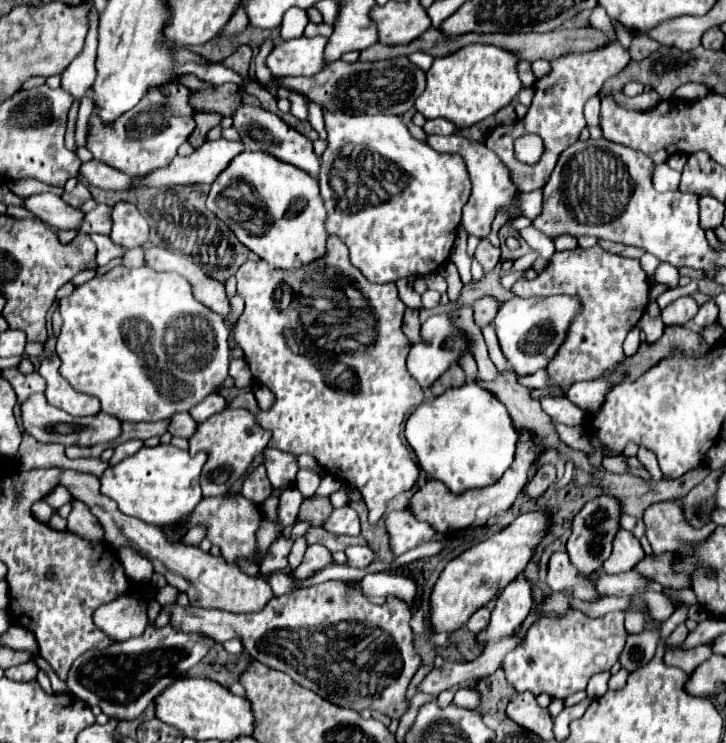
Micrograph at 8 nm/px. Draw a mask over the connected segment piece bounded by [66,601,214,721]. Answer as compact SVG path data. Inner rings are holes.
M148 603L148 625L146 631L128 641L114 643L104 651L86 651L80 655L68 673L68 689L86 705L98 705L104 715L116 719L138 717L148 703L152 703L164 687L168 687L176 675L194 667L214 645L214 641L200 633L184 633L172 625L154 627L154 619L160 613L158 603Z

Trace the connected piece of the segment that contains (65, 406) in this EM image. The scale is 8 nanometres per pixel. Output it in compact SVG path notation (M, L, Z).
M58 355L46 357L40 363L38 373L46 379L46 399L50 405L74 415L74 417L88 417L100 413L100 403L92 399L92 395L78 393L70 387L70 383L60 375L60 359Z

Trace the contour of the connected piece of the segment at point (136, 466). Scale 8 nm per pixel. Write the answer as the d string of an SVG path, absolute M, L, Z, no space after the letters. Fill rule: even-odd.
M160 443L158 447L142 447L136 455L108 467L100 479L100 493L118 503L124 515L136 517L148 525L166 527L184 515L190 515L196 503L202 501L200 471L206 455L200 451L190 457L174 445Z

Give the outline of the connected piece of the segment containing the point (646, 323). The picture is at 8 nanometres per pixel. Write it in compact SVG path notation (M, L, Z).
M644 315L644 319L638 323L638 327L646 333L646 343L652 345L652 343L656 343L662 337L665 325L660 319L650 319L648 315Z

